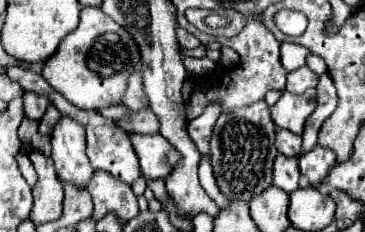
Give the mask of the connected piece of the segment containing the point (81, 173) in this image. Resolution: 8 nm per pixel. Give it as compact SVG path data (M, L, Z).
M61 117L53 129L51 145L57 177L85 189L93 177L93 167L85 153L83 127L71 119Z

